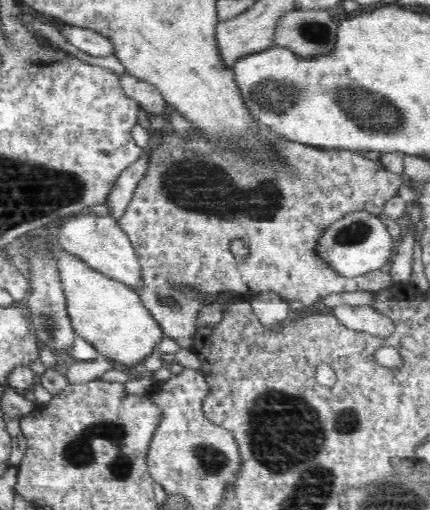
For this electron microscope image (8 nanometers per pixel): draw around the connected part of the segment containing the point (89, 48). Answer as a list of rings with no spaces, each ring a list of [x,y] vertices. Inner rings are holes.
[[[73,25],[59,26],[57,28],[77,50],[81,50],[81,52],[85,52],[89,56],[99,58],[99,56],[114,54],[111,41],[94,30]]]

